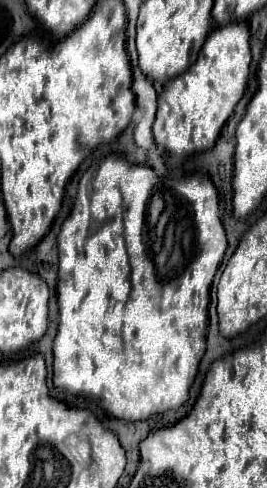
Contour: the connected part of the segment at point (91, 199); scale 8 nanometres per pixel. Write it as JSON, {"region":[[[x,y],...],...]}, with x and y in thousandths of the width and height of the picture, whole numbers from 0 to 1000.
{"region":[[[408,318],[363,334],[348,334],[303,363],[296,395],[281,408],[281,424],[251,453],[228,465],[213,502],[221,502],[221,580],[213,580],[213,621],[221,621],[221,682],[199,703],[199,789],[213,797],[236,797],[266,809],[303,814],[363,814],[378,818],[378,834],[461,863],[536,863],[566,850],[618,846],[633,838],[678,834],[708,818],[708,797],[730,781],[745,740],[768,723],[768,682],[775,682],[775,625],[783,625],[783,592],[805,568],[805,555],[835,531],[835,518],[850,510],[850,486],[843,469],[820,445],[820,395],[783,363],[730,359],[723,363],[723,408],[693,404],[640,404],[640,412],[618,412],[610,432],[596,445],[558,441],[566,408],[581,391],[610,391],[610,371],[588,363],[588,355],[551,338],[483,334],[468,322]]]}

